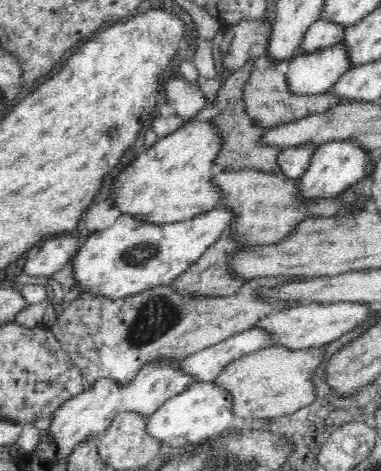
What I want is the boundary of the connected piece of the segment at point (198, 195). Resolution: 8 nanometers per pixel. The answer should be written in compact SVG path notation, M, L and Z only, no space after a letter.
M205 118L190 119L171 134L158 138L148 151L132 159L130 165L124 165L112 185L114 207L136 222L158 224L189 220L213 210L219 202L219 190L211 181L217 171L213 161L218 152L218 135Z

